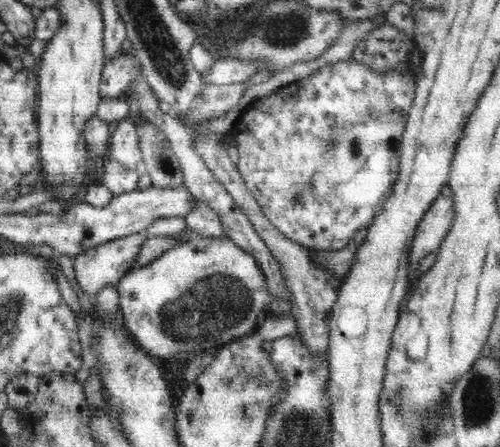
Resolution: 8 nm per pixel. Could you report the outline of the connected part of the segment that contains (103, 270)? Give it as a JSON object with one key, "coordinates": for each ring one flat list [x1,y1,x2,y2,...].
{"coordinates":[[144,232,130,234,87,249,80,255,73,257,75,278,84,294,96,298,100,289,108,283,117,285,119,279,122,279,128,271,134,268,136,255,140,253,140,249,146,243,147,238,148,235]]}

